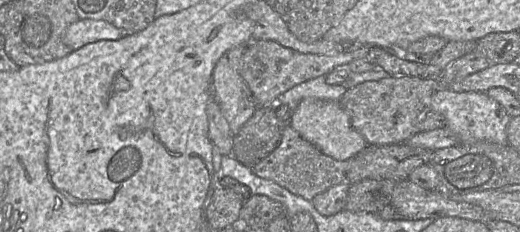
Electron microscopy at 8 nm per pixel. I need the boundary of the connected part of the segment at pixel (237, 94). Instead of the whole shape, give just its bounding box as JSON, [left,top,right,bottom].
[212,46,258,137]

